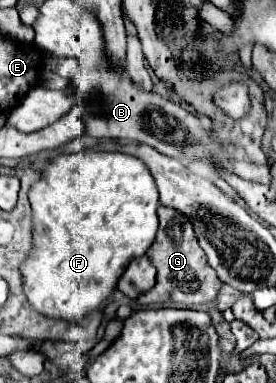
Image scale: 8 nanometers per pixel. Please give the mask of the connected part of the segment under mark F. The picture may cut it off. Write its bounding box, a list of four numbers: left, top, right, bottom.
[21,150,159,320]

